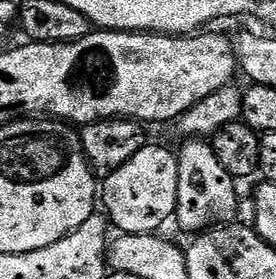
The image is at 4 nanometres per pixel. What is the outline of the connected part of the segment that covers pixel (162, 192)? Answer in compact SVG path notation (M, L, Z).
M144 145L118 171L102 181L102 209L113 226L121 234L149 233L160 231L167 221L176 216L178 203L179 163L177 154L160 145Z

